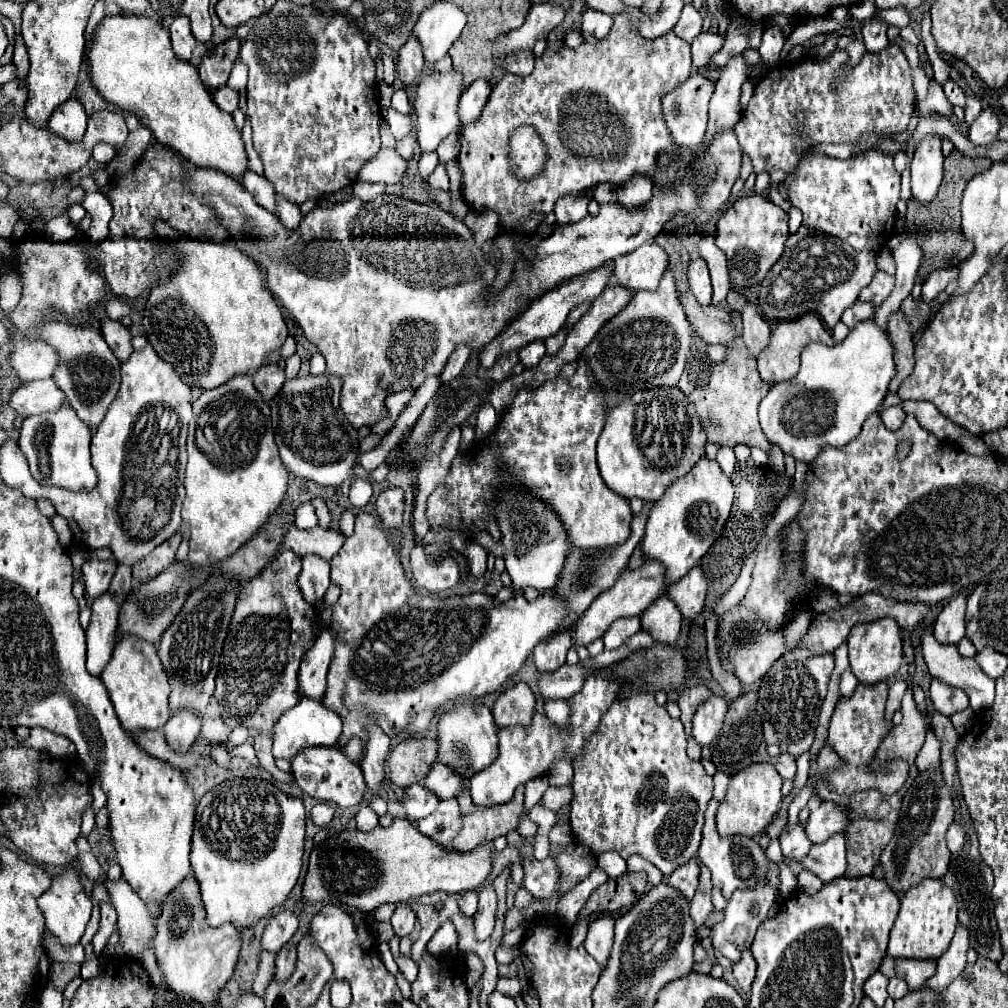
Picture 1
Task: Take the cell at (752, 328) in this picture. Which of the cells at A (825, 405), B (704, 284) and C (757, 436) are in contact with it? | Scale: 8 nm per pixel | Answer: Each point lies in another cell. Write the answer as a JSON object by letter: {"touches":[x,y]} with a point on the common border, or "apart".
{"A":"apart","B":"apart","C":{"touches":[746,346]}}

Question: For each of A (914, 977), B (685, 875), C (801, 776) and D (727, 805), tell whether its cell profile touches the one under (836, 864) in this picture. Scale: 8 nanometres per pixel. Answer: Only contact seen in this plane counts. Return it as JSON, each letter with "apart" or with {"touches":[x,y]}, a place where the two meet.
{"A":"apart","B":"apart","C":"apart","D":"apart"}

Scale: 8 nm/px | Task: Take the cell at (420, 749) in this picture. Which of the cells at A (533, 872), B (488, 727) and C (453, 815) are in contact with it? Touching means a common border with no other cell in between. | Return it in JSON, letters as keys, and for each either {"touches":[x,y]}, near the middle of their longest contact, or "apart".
{"A":"apart","B":{"touches":[438,749]},"C":"apart"}

